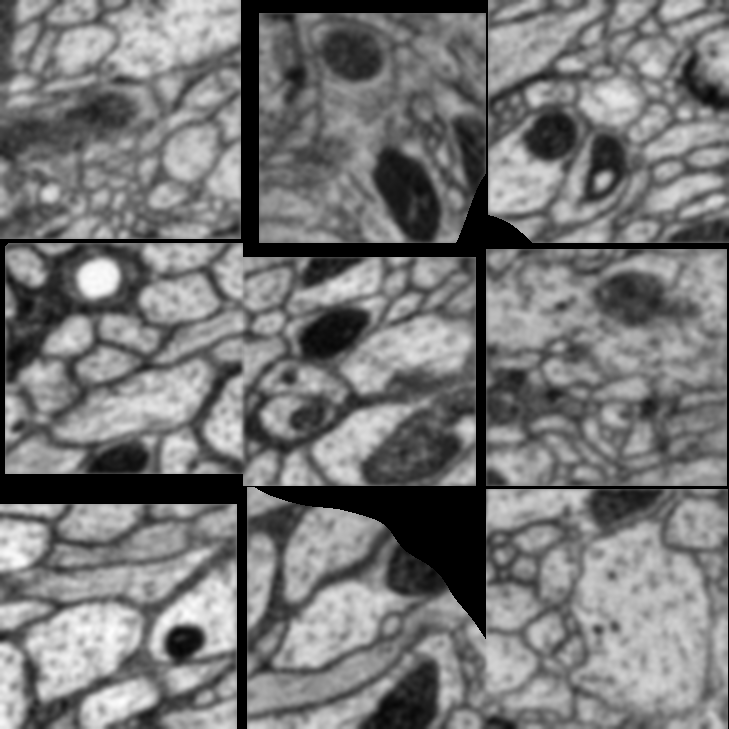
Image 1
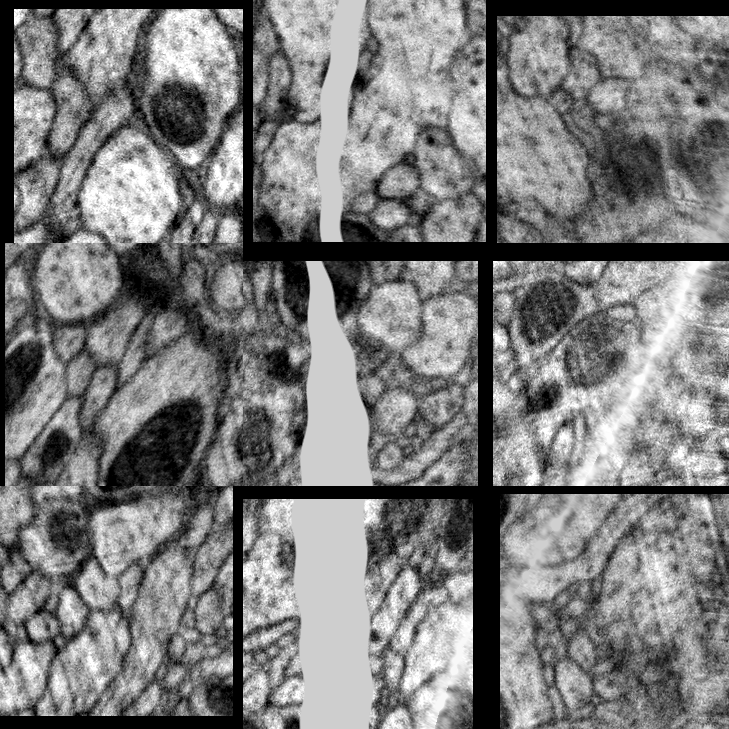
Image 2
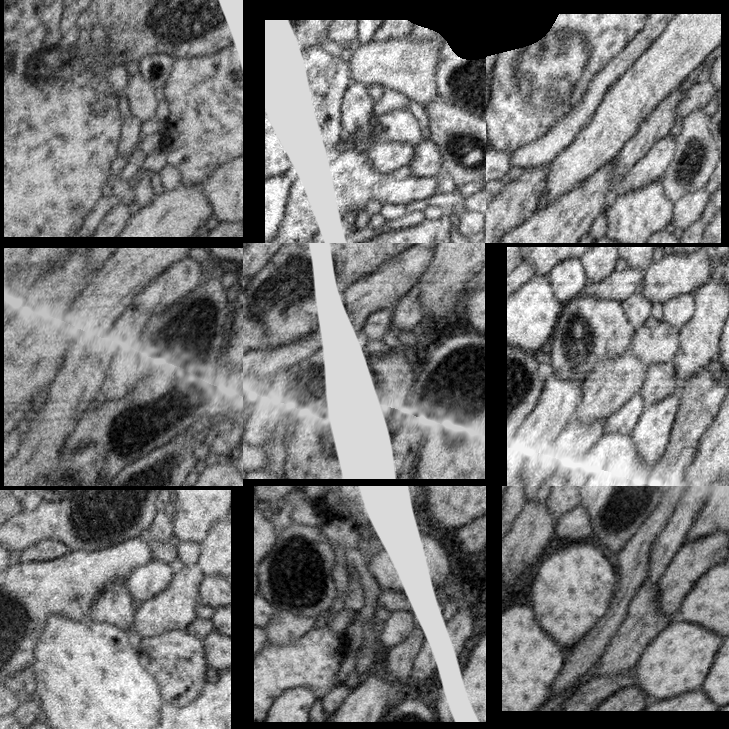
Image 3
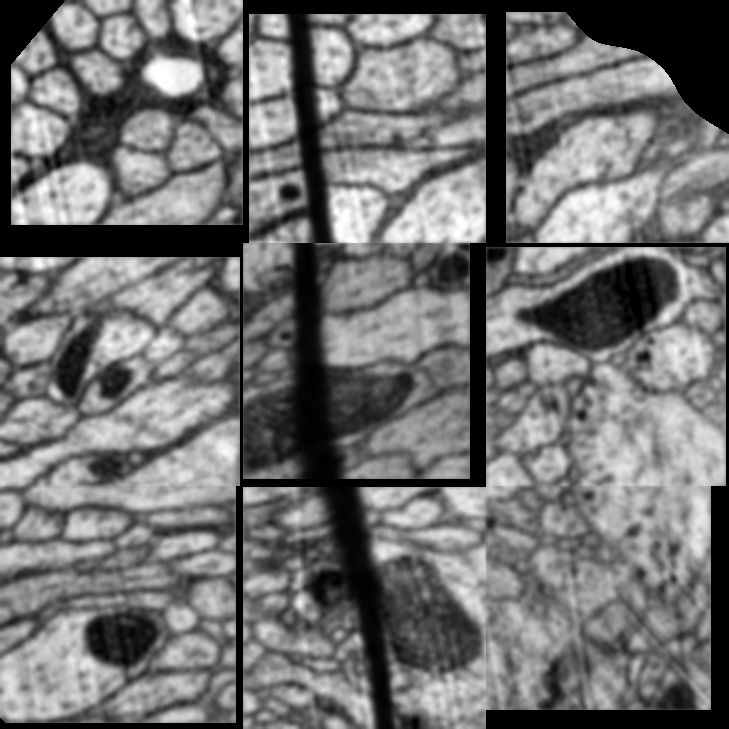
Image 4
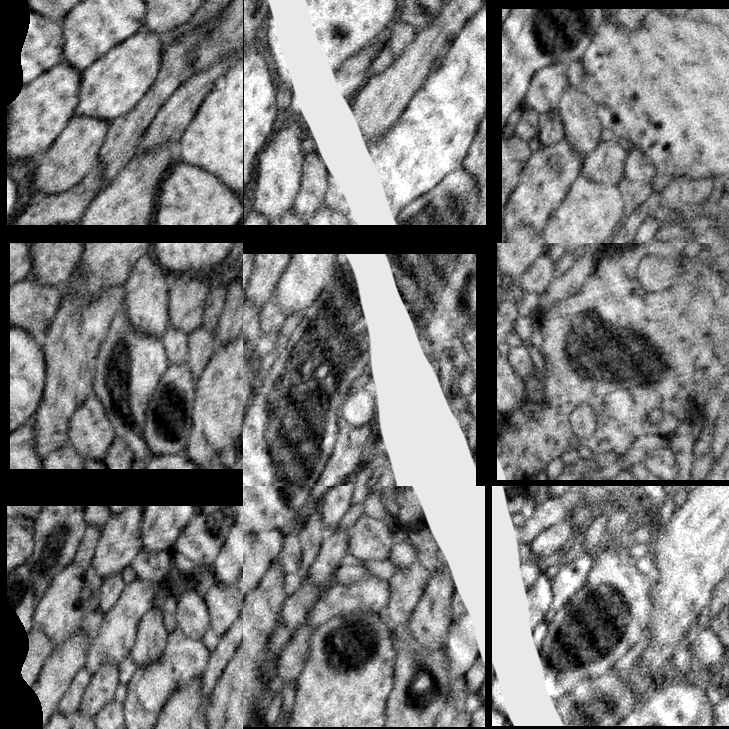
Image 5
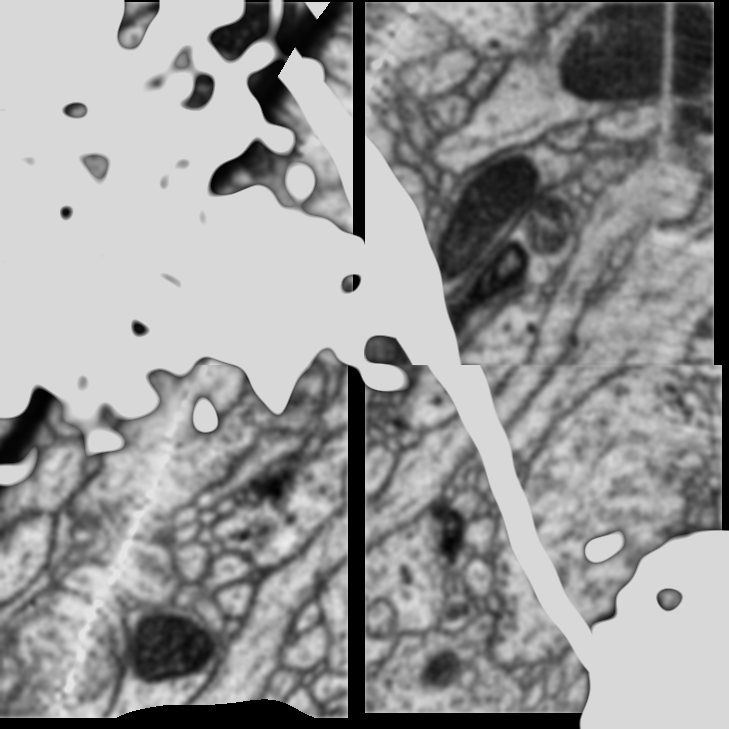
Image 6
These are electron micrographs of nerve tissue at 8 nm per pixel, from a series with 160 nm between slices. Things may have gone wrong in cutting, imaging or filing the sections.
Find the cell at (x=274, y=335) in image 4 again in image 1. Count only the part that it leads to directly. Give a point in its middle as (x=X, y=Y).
(x=83, y=6)

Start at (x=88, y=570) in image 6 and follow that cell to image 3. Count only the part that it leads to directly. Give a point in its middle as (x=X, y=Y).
(x=492, y=164)

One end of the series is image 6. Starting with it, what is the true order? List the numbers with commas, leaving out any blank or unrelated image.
6, 3, 2, 1, 5, 4

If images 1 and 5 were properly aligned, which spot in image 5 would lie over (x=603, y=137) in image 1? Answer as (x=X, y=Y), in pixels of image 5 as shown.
(x=377, y=627)

